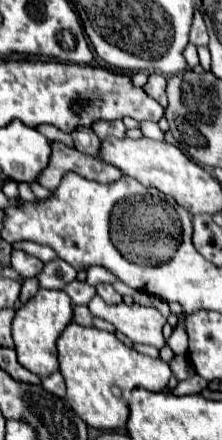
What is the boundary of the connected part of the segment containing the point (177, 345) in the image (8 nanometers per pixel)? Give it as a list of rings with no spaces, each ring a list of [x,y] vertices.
[[[186,314],[178,315],[177,328],[173,330],[171,336],[167,340],[168,346],[175,354],[185,354],[188,350],[188,336],[184,327],[184,319]]]

